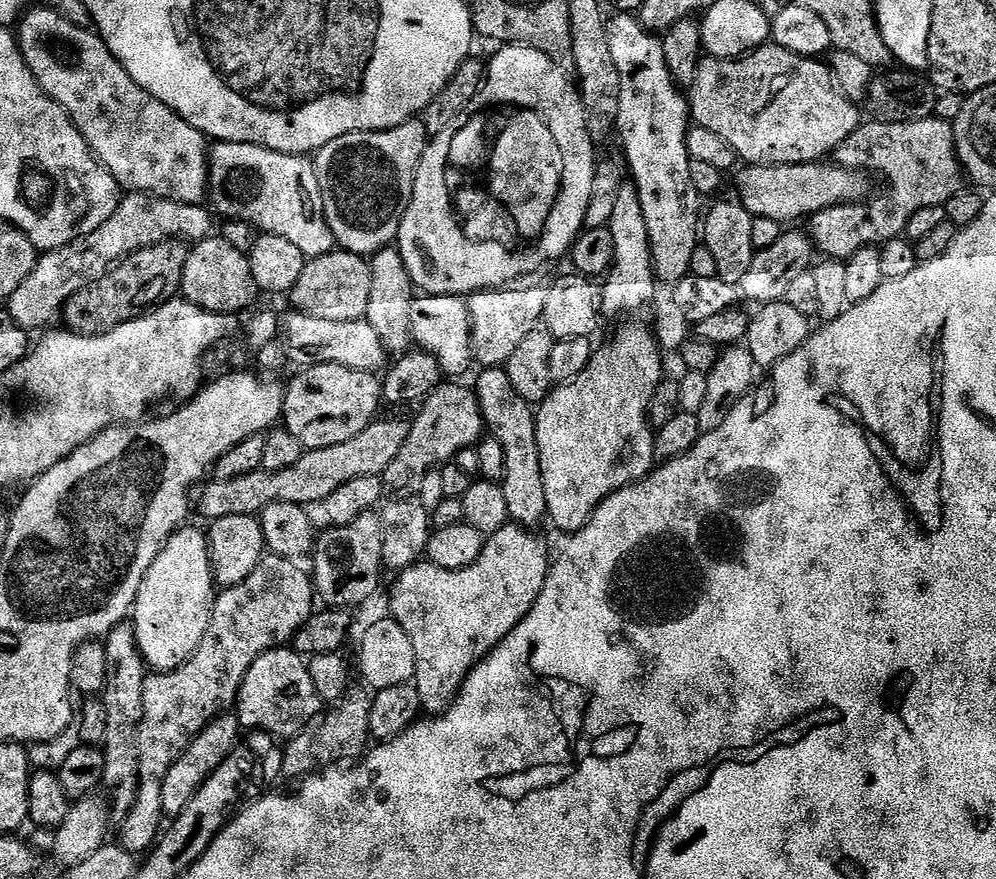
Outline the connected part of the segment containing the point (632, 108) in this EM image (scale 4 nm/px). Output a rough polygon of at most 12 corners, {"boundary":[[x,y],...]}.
{"boundary":[[607,21],[615,131],[657,281],[689,275],[702,224],[690,109],[661,37]]}

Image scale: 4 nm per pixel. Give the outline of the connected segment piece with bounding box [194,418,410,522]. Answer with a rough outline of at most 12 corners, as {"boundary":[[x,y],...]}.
{"boundary":[[377,418],[294,466],[195,493],[211,522],[256,516],[274,502],[323,505],[354,478],[383,477],[409,427]]}

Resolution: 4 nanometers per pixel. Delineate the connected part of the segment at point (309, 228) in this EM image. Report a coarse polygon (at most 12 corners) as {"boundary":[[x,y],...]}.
{"boundary":[[216,142],[217,217],[286,238],[305,258],[337,247],[311,159]]}

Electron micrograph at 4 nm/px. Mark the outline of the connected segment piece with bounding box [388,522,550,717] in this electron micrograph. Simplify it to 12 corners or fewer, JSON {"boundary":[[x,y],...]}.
{"boundary":[[510,522],[474,566],[395,577],[429,717],[531,610],[550,567]]}

